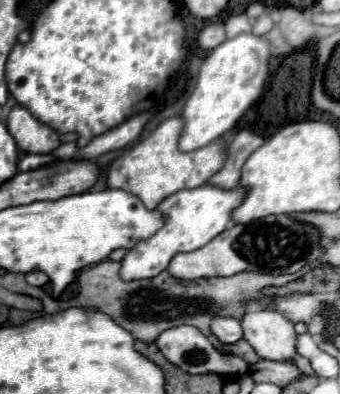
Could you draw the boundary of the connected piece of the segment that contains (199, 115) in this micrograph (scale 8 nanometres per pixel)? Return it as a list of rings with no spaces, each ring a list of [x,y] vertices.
[[[240,34],[232,40],[226,40],[204,58],[198,82],[180,110],[184,126],[178,140],[178,148],[182,152],[190,152],[218,140],[240,120],[240,116],[262,94],[268,76],[268,58],[270,44],[254,34]]]

